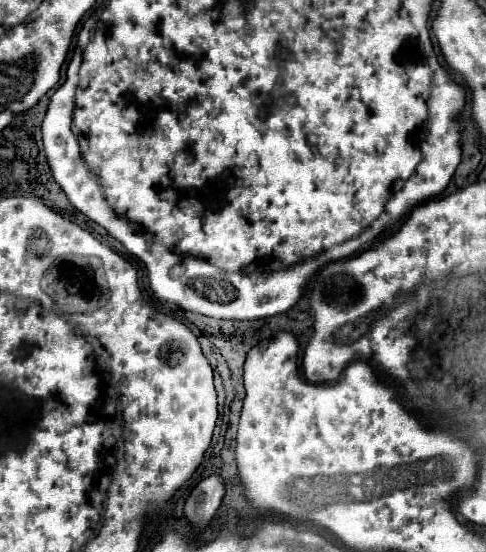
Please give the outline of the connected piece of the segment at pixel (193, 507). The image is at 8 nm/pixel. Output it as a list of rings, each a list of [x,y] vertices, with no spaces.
[[[212,474],[202,482],[198,482],[198,486],[194,486],[192,494],[186,500],[184,512],[196,530],[202,530],[212,520],[212,516],[220,508],[222,496],[224,496],[224,482],[218,474]]]

